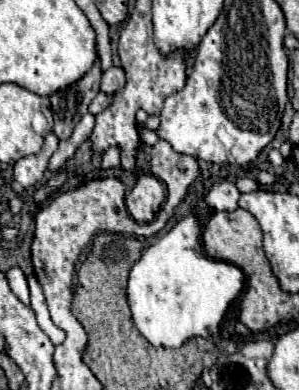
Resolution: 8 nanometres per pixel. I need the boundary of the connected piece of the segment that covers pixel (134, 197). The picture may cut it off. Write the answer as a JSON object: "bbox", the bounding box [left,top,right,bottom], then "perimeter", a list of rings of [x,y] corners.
{"bbox":[125,174,165,222],"perimeter":[[[141,174],[135,188],[125,196],[127,210],[137,222],[151,222],[163,200],[165,190],[161,182],[151,174]]]}

